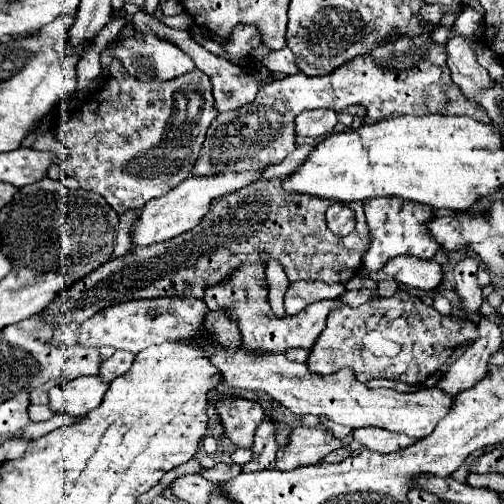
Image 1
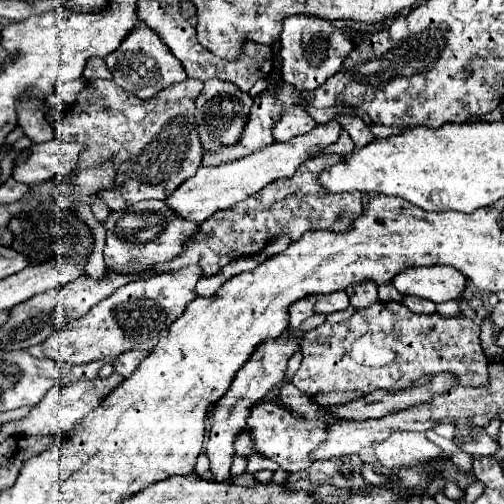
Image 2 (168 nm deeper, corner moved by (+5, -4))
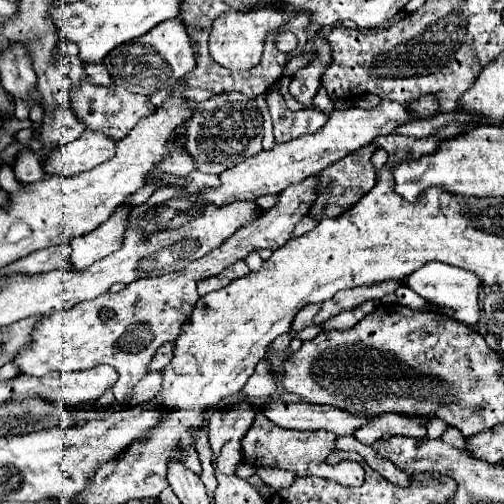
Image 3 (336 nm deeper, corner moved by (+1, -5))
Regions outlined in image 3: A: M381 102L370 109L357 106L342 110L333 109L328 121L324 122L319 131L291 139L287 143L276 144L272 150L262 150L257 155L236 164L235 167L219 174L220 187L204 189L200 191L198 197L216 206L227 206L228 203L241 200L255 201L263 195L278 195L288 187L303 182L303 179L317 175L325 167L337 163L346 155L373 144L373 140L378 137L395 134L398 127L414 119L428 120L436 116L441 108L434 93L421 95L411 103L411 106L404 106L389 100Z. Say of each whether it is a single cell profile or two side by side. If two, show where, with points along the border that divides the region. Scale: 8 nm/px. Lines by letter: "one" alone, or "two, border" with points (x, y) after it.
A: one

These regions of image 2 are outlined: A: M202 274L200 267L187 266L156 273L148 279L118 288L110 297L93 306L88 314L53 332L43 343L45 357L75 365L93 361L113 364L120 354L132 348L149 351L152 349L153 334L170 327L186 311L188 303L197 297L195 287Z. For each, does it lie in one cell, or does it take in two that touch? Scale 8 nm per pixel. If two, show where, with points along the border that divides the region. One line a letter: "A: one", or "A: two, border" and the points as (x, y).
A: one

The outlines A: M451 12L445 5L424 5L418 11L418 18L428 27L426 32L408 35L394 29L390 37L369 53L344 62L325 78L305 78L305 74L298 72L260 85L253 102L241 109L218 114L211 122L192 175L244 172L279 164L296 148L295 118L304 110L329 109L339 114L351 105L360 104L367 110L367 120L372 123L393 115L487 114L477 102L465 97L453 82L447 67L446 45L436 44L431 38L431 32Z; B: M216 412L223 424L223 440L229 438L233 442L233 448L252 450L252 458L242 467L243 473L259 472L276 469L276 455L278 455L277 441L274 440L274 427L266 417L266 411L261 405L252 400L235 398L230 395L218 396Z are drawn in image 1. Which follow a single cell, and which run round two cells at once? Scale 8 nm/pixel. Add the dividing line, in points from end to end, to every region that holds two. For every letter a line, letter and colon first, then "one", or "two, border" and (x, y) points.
A: one
B: two, border (266, 418), (257, 426), (252, 446), (249, 448)

